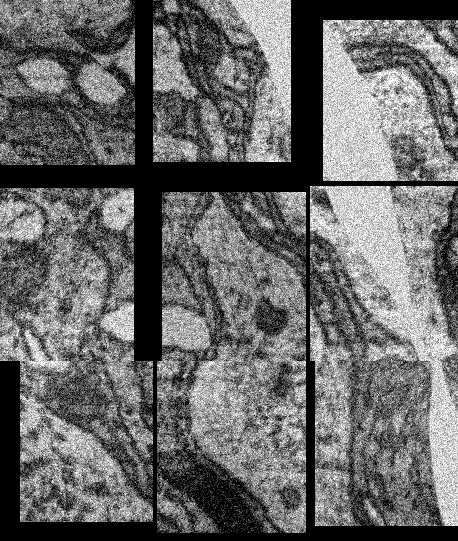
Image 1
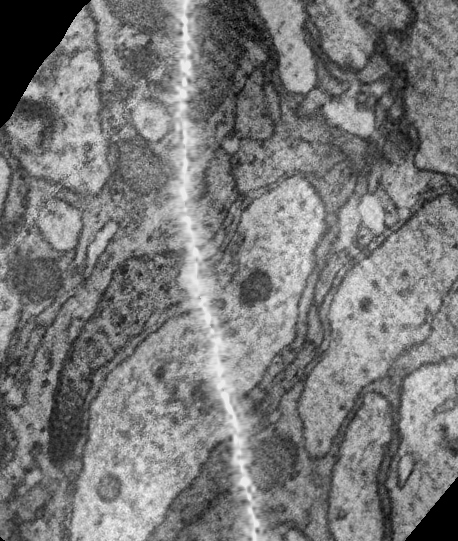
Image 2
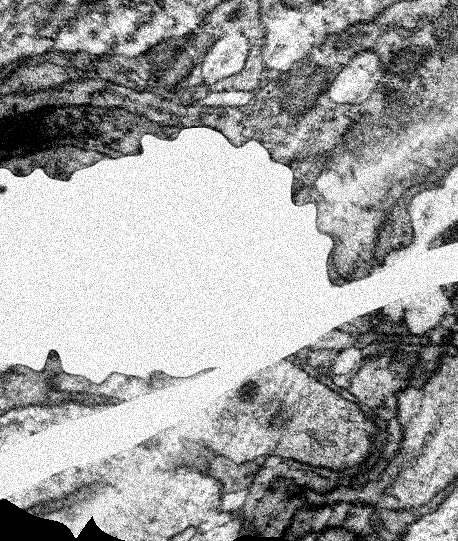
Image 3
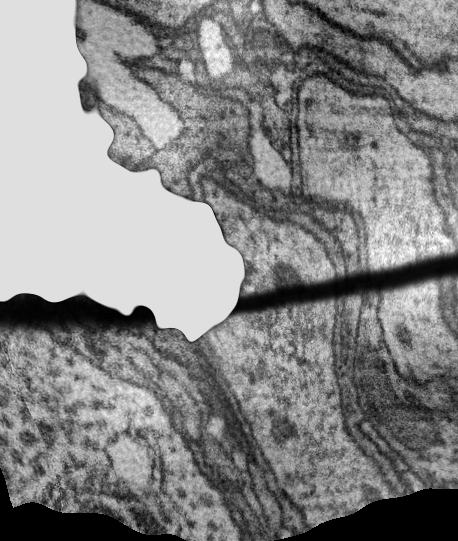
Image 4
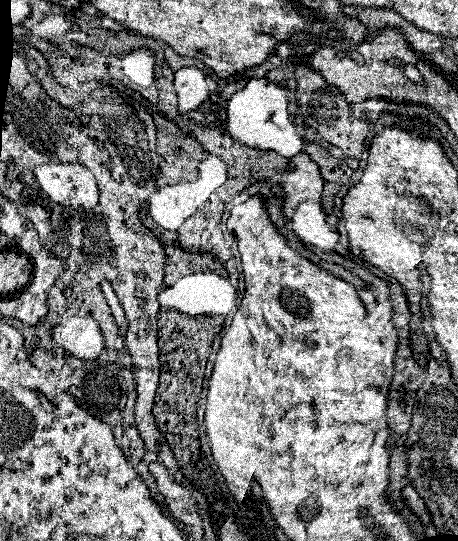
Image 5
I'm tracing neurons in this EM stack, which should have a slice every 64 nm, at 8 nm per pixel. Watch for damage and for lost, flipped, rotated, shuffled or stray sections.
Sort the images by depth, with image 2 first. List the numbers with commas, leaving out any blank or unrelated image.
2, 3, 1, 5, 4

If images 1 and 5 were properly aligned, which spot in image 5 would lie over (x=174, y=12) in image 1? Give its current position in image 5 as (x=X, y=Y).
(x=287, y=77)

